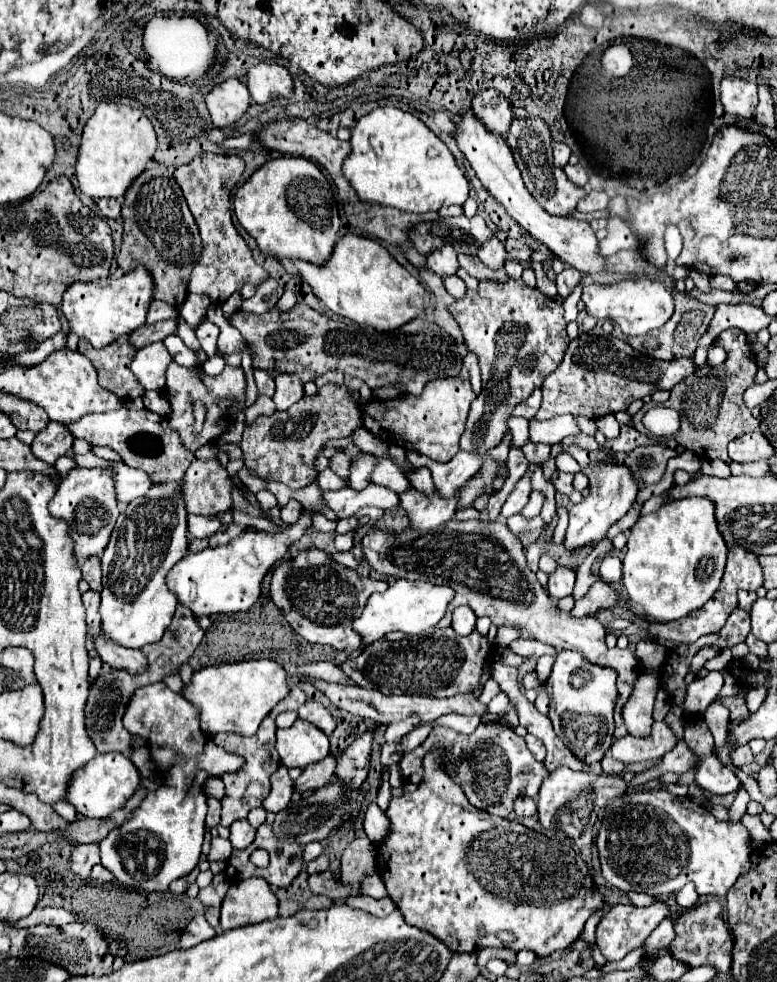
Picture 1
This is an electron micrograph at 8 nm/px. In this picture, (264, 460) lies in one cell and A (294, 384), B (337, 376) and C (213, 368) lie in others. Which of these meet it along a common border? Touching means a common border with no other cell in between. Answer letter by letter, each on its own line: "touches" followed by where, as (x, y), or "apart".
A: touches (291, 405)
B: touches (332, 383)
C: apart

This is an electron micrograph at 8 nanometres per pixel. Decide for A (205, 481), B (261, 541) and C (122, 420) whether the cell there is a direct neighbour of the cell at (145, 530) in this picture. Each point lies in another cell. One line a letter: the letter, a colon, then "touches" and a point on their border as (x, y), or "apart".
A: touches (183, 498)
B: touches (166, 576)
C: touches (167, 481)

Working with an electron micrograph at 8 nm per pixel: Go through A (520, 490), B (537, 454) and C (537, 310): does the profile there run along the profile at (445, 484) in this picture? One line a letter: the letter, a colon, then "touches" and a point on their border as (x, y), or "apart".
A: apart
B: apart
C: touches (478, 468)

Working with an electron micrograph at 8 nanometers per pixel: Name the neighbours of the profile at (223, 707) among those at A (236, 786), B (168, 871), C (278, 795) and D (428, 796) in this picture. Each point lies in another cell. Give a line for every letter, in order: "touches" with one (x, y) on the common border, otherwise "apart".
A: touches (239, 733)
B: touches (197, 715)
C: apart
D: apart

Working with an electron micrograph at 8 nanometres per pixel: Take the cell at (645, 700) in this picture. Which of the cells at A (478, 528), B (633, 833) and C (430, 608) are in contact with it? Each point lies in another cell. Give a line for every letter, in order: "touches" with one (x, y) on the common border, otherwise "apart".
A: touches (627, 701)
B: apart
C: apart

